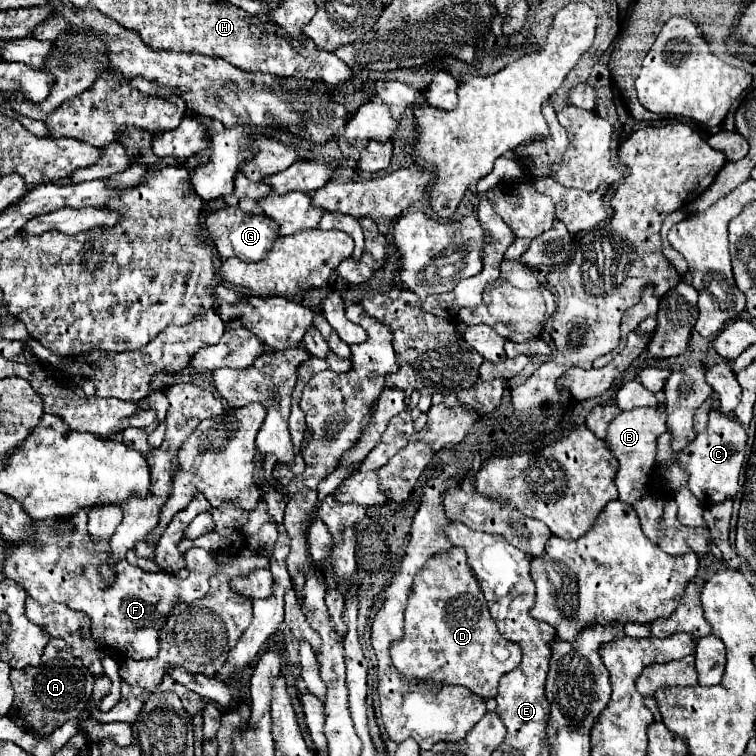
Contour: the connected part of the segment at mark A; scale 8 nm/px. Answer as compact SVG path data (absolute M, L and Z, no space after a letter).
M50 639L42 655L42 663L38 667L28 665L26 669L12 669L10 683L16 697L8 717L20 729L34 731L34 733L52 733L64 721L78 717L78 713L86 709L92 697L94 675L82 665L78 657L72 655L66 643L58 643L58 639Z

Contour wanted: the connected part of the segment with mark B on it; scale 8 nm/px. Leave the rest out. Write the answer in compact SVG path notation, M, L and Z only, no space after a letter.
M648 407L622 411L608 425L608 437L604 441L620 463L616 479L614 479L618 493L620 493L620 501L634 505L634 501L640 501L642 497L650 495L650 473L656 463L656 439L664 431L666 431L664 409L648 409Z

